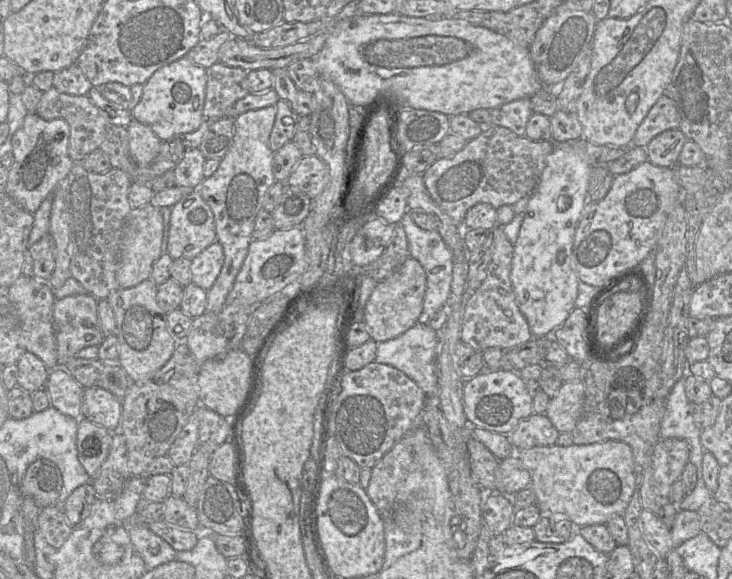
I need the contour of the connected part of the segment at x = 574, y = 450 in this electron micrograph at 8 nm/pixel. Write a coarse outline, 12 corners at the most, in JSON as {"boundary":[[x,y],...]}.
{"boundary":[[631,447],[516,449],[539,511],[576,528],[624,515]]}

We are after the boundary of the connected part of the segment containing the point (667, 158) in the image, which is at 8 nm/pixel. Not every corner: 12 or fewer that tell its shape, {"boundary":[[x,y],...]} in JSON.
{"boundary":[[679,128],[663,131],[645,147],[659,167],[676,165],[686,140]]}

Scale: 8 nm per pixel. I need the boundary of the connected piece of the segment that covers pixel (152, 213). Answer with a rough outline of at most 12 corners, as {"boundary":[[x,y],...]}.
{"boundary":[[161,209],[128,214],[121,239],[120,288],[151,278],[162,255]]}

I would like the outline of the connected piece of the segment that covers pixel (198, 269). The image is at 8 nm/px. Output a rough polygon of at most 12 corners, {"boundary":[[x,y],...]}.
{"boundary":[[215,241],[191,259],[191,282],[208,291],[220,274]]}

